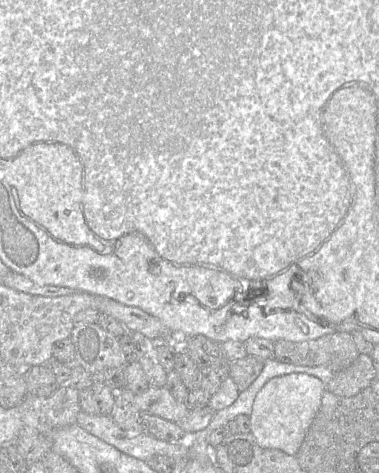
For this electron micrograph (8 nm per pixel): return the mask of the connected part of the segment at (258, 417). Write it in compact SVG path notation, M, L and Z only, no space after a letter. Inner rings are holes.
M291 373L270 379L257 393L249 416L251 431L257 444L266 449L278 449L296 456L316 414L325 384L306 373Z

